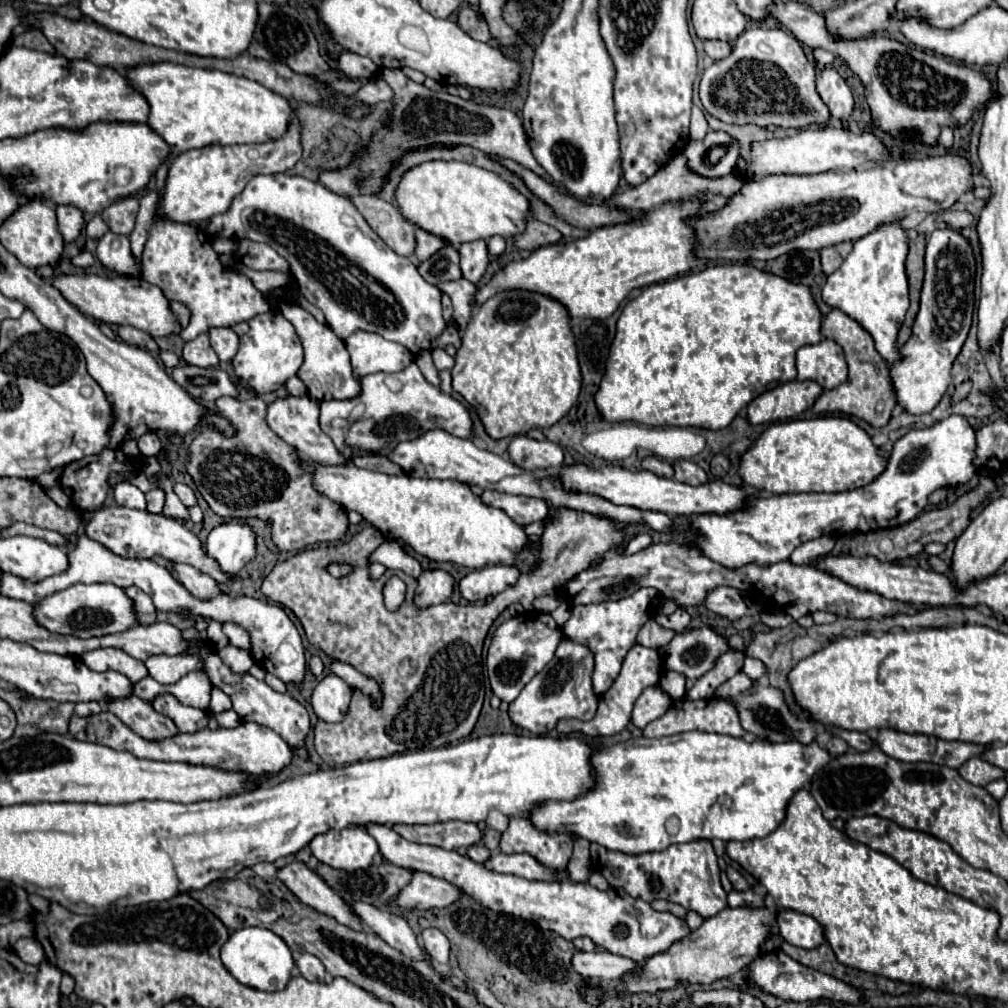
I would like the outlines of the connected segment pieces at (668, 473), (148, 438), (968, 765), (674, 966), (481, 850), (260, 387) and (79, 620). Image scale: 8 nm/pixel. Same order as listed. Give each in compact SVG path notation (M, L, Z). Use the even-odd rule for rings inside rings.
M655 455L645 457L645 459L641 461L641 467L647 469L647 471L651 471L651 473L655 473L655 475L659 475L659 477L667 477L667 479L673 477L673 467L671 467L671 463L669 463L669 461L663 461L663 459L655 457Z
M149 431L149 433L145 433L143 437L139 437L139 439L137 439L137 445L139 445L139 451L141 451L143 457L157 455L157 453L163 449L163 447L161 447L161 441L159 441L159 437L157 437L155 431Z
M971 757L957 771L965 781L969 781L973 785L987 785L989 781L1005 777L1003 769L999 769L995 765L987 765L987 761L979 761L979 757Z
M727 907L721 913L705 919L697 931L691 931L685 939L673 943L667 951L647 957L643 963L639 963L639 967L633 973L621 977L613 985L613 991L617 997L659 993L675 989L685 983L711 985L717 979L735 975L759 955L759 947L769 937L771 923L775 923L775 915L771 915L767 907L763 909Z
M471 845L471 847L465 849L465 857L473 859L473 861L477 861L477 863L485 863L489 855L491 855L491 853L489 853L489 849L487 849L485 845Z
M269 309L249 321L249 331L241 337L239 353L233 357L233 369L237 377L247 383L257 395L275 391L289 377L297 375L303 365L303 345L295 327L281 315L279 309Z
M77 583L63 591L57 591L53 595L43 597L35 605L35 621L37 625L45 627L51 633L59 635L75 635L79 639L91 639L91 637L103 637L127 631L135 625L135 613L131 609L131 599L125 595L123 589L111 585L111 583Z

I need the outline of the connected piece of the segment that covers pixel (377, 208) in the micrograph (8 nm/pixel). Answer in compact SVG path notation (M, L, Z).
M351 197L359 213L367 219L371 229L399 255L411 257L415 253L415 225L409 223L395 205L381 197Z

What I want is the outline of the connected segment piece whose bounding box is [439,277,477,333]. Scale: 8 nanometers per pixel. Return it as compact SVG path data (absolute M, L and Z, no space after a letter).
M461 277L459 281L439 285L439 289L451 297L451 301L453 301L453 321L455 321L455 327L463 333L467 329L471 315L473 315L473 307L475 307L473 295L475 295L477 287Z

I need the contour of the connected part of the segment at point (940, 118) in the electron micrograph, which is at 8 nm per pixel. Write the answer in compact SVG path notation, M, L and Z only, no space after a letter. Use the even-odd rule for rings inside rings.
M777 1L771 7L771 13L777 21L781 21L781 25L789 27L801 43L813 49L821 47L833 51L849 65L849 69L865 85L865 97L871 107L873 121L891 135L903 129L919 129L921 139L935 145L943 125L963 125L981 105L995 97L991 83L983 77L983 73L951 63L919 47L907 47L899 41L877 35L865 39L839 39L831 35L825 17L809 5Z

